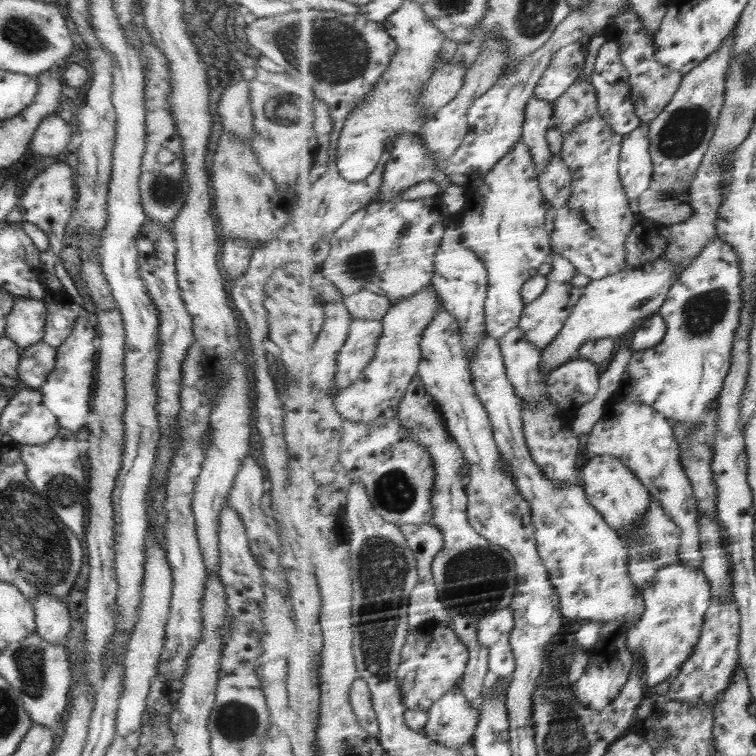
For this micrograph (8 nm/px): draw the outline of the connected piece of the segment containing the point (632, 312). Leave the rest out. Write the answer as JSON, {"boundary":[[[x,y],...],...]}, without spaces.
{"boundary":[[[664,258],[654,264],[649,263],[638,269],[628,268],[619,274],[592,282],[590,286],[584,288],[584,297],[574,308],[564,330],[548,348],[543,349],[541,370],[544,370],[544,373],[558,370],[578,356],[578,352],[586,343],[602,338],[619,340],[622,334],[629,332],[643,319],[661,313],[674,287],[674,277],[676,277],[676,266]]]}

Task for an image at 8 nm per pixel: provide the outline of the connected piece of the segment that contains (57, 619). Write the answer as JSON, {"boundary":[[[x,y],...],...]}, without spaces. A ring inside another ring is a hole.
{"boundary":[[[41,594],[32,601],[35,608],[35,632],[50,644],[61,644],[70,631],[70,614],[65,599]]]}

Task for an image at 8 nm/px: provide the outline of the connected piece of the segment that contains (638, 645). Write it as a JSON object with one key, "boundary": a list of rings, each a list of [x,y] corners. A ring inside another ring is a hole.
{"boundary":[[[678,559],[673,566],[658,571],[657,578],[644,592],[646,612],[635,624],[629,636],[629,647],[634,656],[642,655],[647,666],[648,687],[665,680],[674,680],[681,668],[697,650],[707,612],[713,600],[713,587],[704,570],[687,565]]]}

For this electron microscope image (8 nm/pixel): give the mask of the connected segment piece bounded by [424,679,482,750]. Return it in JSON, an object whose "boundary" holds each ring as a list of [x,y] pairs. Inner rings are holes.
{"boundary":[[[462,679],[451,690],[449,694],[442,700],[439,700],[432,708],[430,708],[429,727],[426,728],[425,736],[428,736],[432,741],[442,744],[450,749],[458,749],[468,745],[475,739],[476,730],[482,722],[482,710],[480,705],[474,705],[471,700],[465,696],[461,686],[463,685]]]}

